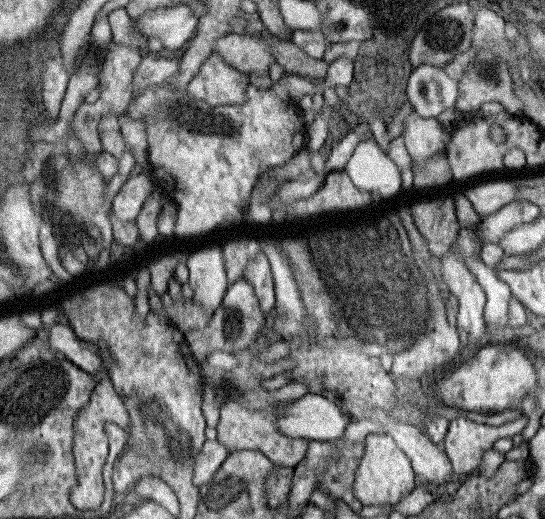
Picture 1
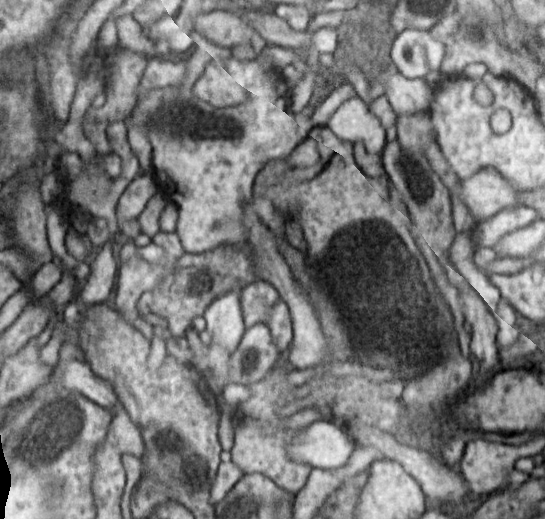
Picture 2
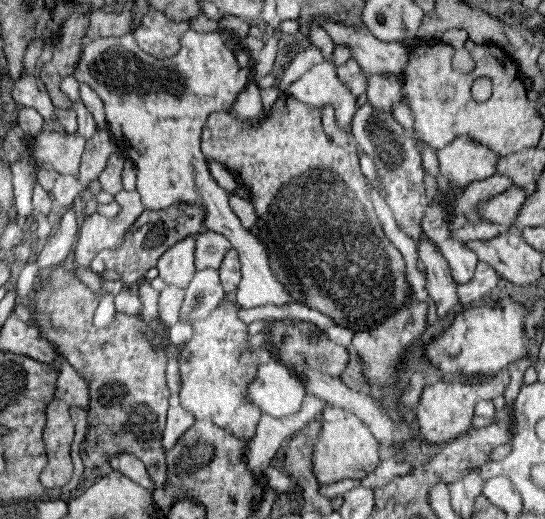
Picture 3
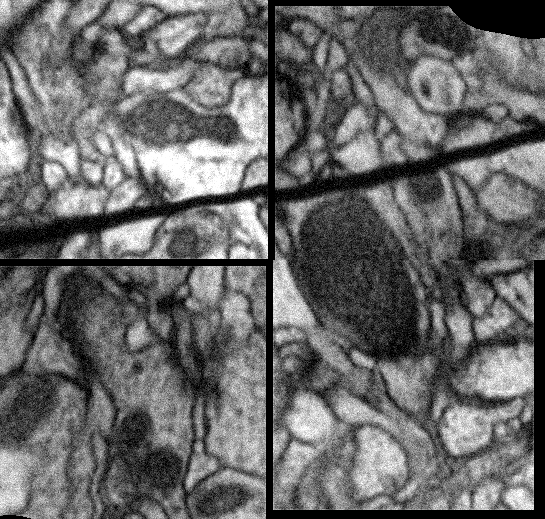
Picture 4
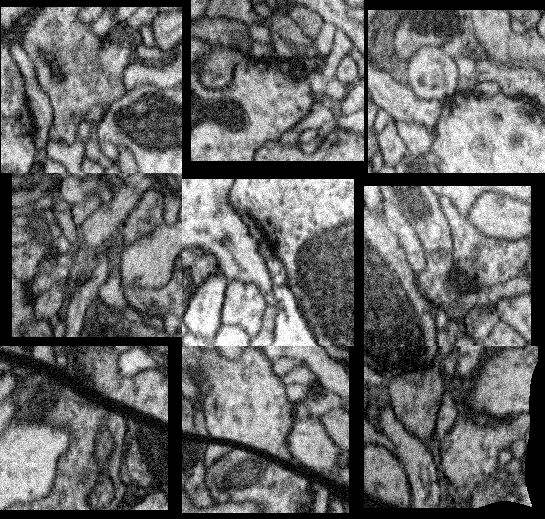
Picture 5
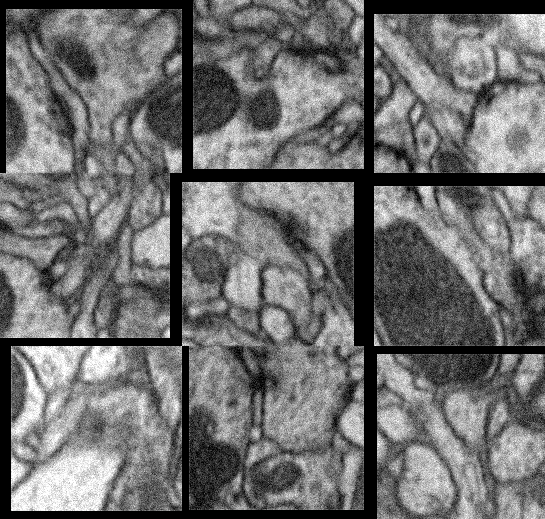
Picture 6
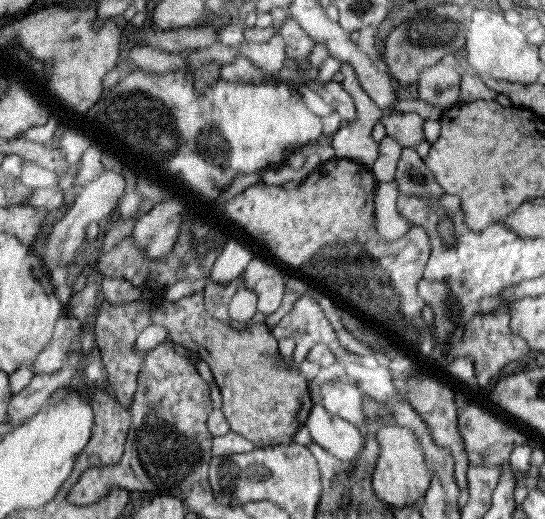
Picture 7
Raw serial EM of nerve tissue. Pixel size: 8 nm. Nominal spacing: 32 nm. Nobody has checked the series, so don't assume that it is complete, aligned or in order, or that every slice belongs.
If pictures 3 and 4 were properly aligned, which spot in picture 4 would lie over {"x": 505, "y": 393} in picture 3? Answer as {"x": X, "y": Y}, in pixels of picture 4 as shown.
{"x": 520, "y": 416}

